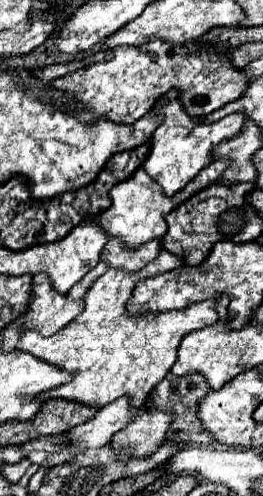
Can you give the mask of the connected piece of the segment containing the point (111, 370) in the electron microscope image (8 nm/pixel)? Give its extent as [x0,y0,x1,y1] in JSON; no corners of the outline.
[16,250,218,408]

